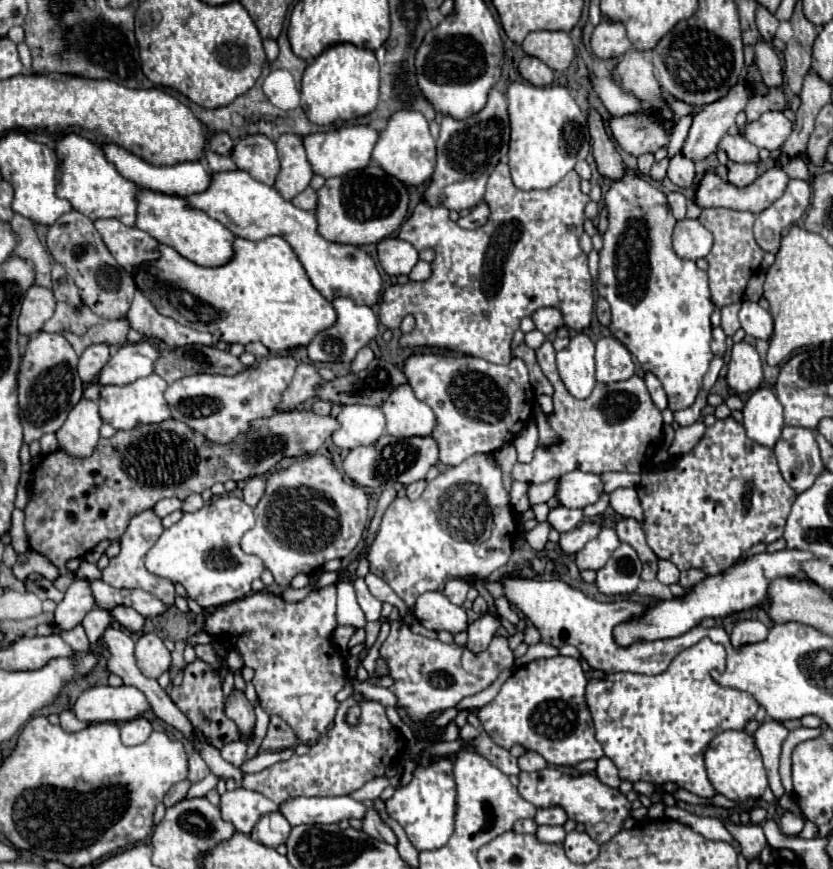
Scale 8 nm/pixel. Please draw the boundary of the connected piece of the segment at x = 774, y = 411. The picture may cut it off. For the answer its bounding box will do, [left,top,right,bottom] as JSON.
[742,386,784,448]

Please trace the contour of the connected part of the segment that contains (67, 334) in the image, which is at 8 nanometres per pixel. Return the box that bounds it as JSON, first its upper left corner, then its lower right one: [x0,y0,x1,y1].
[42,302,130,354]

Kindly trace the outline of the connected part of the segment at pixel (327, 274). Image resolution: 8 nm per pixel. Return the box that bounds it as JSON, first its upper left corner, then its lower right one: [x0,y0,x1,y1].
[188,170,382,306]

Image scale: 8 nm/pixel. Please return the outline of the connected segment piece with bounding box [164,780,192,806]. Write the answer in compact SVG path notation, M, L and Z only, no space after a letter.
M182 780L182 782L174 784L174 786L168 790L168 794L164 796L164 804L166 804L166 806L172 806L172 804L184 800L186 794L188 794L188 790L190 790L190 786L192 786L190 780Z

